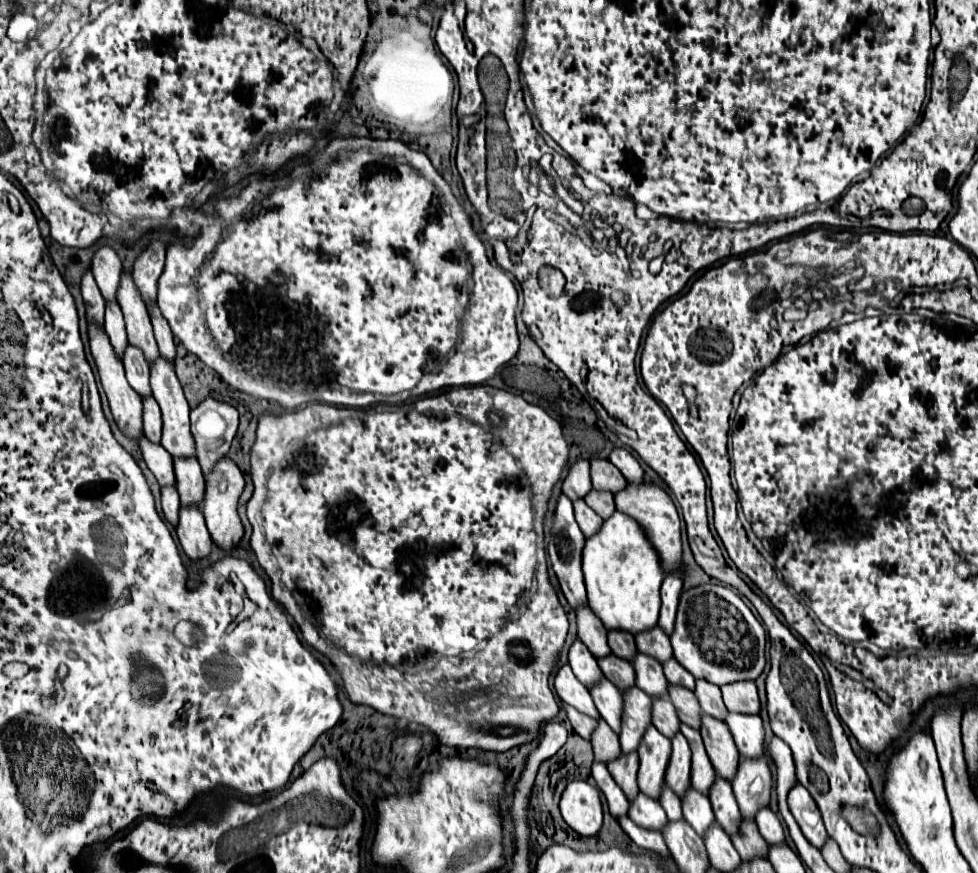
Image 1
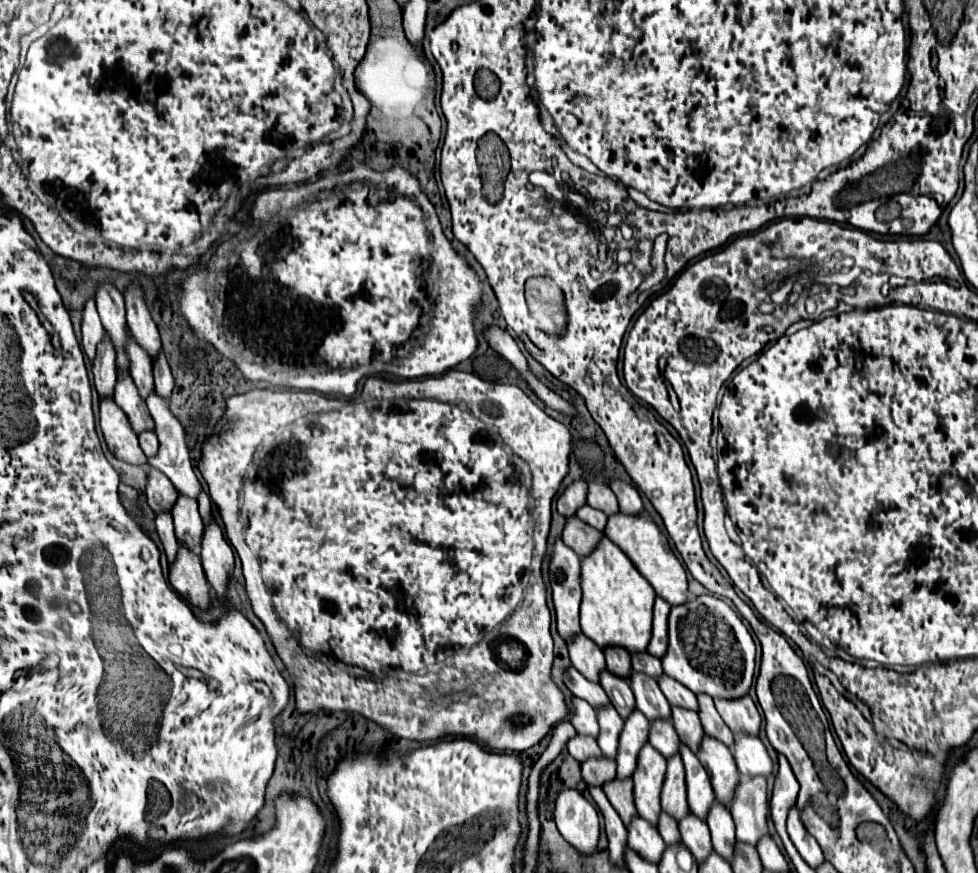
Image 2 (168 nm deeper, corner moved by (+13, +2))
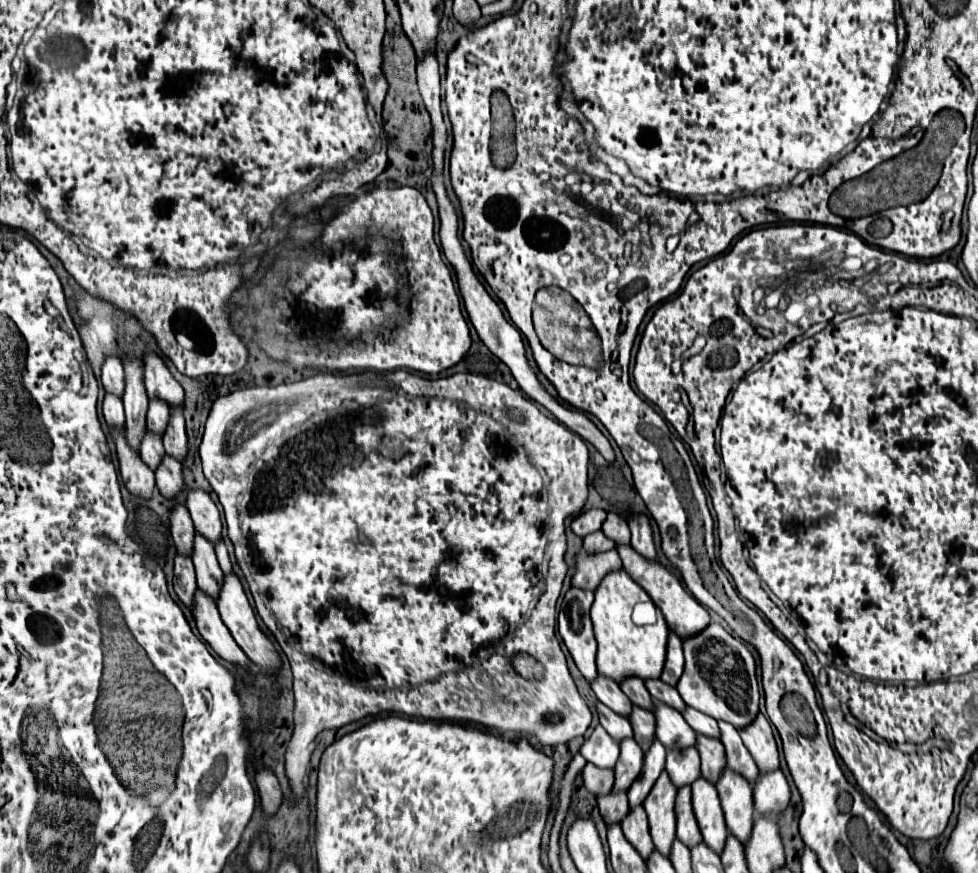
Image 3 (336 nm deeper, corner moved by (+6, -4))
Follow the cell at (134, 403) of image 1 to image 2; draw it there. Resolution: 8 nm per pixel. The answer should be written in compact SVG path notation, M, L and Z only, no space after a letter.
M113 399L101 401L101 431L109 451L131 465L145 465L147 457L139 449L137 435L131 431L127 415L115 405Z

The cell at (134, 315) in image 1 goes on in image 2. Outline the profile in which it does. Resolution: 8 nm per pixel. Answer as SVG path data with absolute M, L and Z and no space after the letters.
M129 333L127 355L131 359L131 377L137 385L137 391L141 395L141 399L147 399L155 389L153 365L151 365L151 361L147 361L147 353L143 353L143 349L139 349L139 345L135 345L135 339L131 337L131 333Z

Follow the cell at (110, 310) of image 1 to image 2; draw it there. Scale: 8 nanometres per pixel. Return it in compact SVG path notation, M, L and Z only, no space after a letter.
M105 337L103 345L99 345L99 361L95 361L93 365L93 383L99 393L99 399L113 397L117 371L115 371L115 351L109 337Z

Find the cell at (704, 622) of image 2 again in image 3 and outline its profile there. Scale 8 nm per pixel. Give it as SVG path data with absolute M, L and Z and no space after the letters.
M710 623L700 635L682 639L684 647L684 673L676 685L686 705L714 717L732 723L736 729L746 727L758 715L758 681L756 659L742 639L728 633L720 623Z

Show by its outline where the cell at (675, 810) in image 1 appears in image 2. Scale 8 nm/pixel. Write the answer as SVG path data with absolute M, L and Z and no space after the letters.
M661 813L657 829L659 829L659 835L663 837L663 841L665 841L667 847L681 843L681 833L677 829L677 823L671 817L667 817L667 813Z

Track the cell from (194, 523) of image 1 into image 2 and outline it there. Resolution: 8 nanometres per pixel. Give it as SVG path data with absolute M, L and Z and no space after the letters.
M181 547L179 557L175 559L175 563L169 569L169 583L193 607L197 607L201 611L211 609L211 593L209 593L205 573L201 569L199 555L193 555L185 547Z

